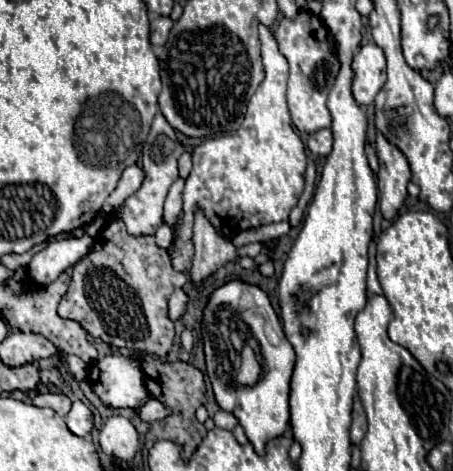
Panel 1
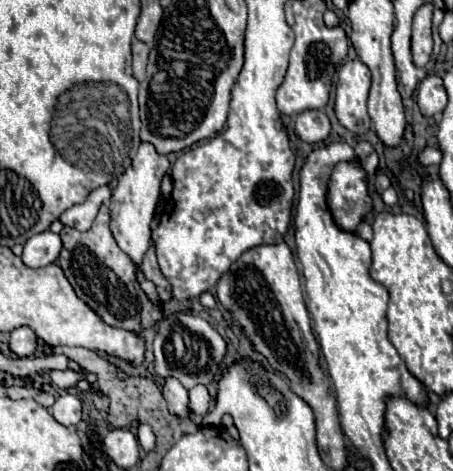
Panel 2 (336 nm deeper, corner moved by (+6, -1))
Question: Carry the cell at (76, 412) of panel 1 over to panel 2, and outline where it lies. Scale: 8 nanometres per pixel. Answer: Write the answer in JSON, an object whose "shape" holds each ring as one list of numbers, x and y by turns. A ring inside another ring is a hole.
{"shape":[[72,393,60,395,52,405,54,419,66,427,72,427,80,421,80,411,82,411,82,403,78,395,72,395]]}

